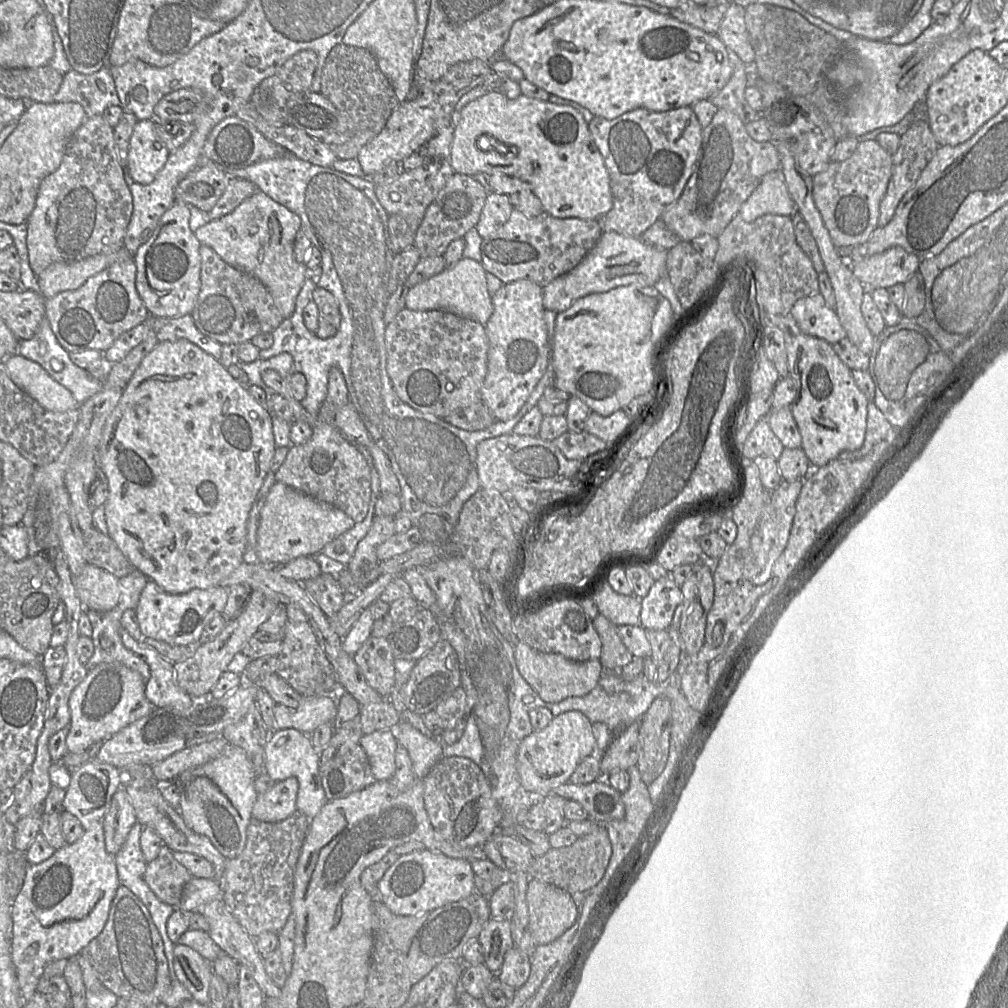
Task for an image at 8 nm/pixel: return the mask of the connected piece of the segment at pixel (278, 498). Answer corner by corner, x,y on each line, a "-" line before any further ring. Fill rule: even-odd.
276,481
260,512
256,544
258,561
266,566
274,566
299,556
317,555
326,544
354,525
352,518
342,510

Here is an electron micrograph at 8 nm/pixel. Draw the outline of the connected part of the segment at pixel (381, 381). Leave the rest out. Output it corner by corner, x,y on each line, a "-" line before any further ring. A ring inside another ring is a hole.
291,153
226,173
230,177
251,181
257,190
297,214
301,219
301,229
321,253
322,274
318,283
308,277
305,279
293,314
272,332
273,345
260,350
258,359
267,360
284,352
292,355
293,371
306,377
306,396
301,403
312,416
318,416
326,399
330,368
338,367
346,381
349,402
354,405
372,439
390,460
401,488
401,510
407,512
423,541
444,545
453,533
463,504
480,489
476,468
477,445
512,433
522,417
537,406
550,382
556,381
553,337
557,313
544,311
548,336
547,368
520,411
512,419
495,421
482,430
457,428
443,418
424,414
403,402
388,376
384,312
390,297
387,283
395,255
390,251
389,215
377,199
371,178
317,166
-
316,287
334,295
341,313
338,332
327,339
310,332
303,320
303,310
312,300

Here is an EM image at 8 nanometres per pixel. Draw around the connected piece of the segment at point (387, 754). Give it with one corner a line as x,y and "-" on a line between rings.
395,729
377,730
364,734
359,744
365,750
372,773
376,780
390,780
395,772
395,754
399,742

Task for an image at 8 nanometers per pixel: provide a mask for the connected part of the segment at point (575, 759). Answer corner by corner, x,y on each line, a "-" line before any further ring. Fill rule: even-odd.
581,712
555,716
544,729
533,731
518,746
516,768
521,785
535,798
543,798
552,789
567,783
578,764
595,753
592,723

